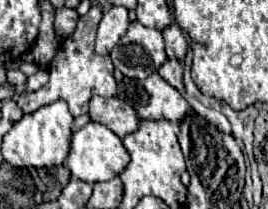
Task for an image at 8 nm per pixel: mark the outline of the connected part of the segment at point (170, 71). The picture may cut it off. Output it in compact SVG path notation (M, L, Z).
M166 60L164 66L158 70L158 74L168 82L172 84L178 92L184 92L184 82L182 82L182 64L180 60Z

